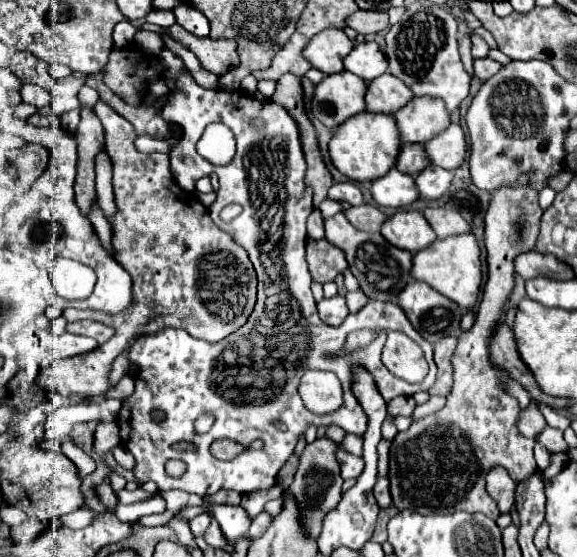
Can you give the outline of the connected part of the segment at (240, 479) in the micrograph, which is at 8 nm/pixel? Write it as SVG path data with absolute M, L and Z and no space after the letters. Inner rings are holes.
M162 47L158 61L164 69L162 75L166 79L174 79L174 87L170 89L160 115L168 123L182 123L182 137L168 153L172 177L180 189L194 191L194 185L202 175L218 175L220 193L208 212L220 229L230 233L232 239L248 251L258 273L258 301L244 327L218 343L194 339L182 329L162 329L154 337L138 337L128 353L128 363L136 373L136 391L122 399L118 413L120 439L136 459L132 469L134 477L140 483L154 481L160 491L182 489L200 497L208 497L220 489L232 489L242 495L272 489L276 485L278 471L292 455L298 435L304 433L308 423L314 423L316 427L340 425L346 433L364 435L366 415L352 393L352 373L356 367L368 371L374 381L382 381L382 397L390 401L398 395L414 395L416 391L430 389L436 379L436 365L432 361L434 351L432 345L404 317L396 303L368 301L368 305L356 315L348 315L340 327L324 325L324 321L320 321L310 291L312 279L304 259L304 247L308 239L306 219L314 209L312 189L304 183L306 161L294 119L274 101L256 101L244 91L200 87L180 55L168 47ZM254 119L262 119L264 127L256 129L252 125ZM212 121L228 125L238 143L236 157L226 167L214 167L196 153L196 141L200 139L204 127ZM230 203L242 205L244 211L242 217L236 217L232 223L224 223L218 215L222 207ZM364 327L380 329L380 335L372 345L350 355L338 355L334 359L322 355L322 351L340 351L346 335ZM388 329L406 333L422 347L430 365L430 373L422 383L398 379L382 365L380 353ZM326 367L338 375L344 389L344 403L338 411L316 415L304 407L298 395L298 383L306 369ZM152 409L162 409L168 415L162 423L158 423L158 429L154 429L154 421L150 417ZM200 415L214 417L214 425L206 435L194 433L194 421ZM274 421L282 421L288 429L282 431L274 425ZM216 439L232 439L240 443L244 451L232 461L216 459L216 465L212 465L208 447ZM180 441L192 443L196 449L172 449L172 443ZM254 441L258 441L258 445L252 445ZM168 459L184 461L188 471L180 479L168 477L164 471L164 463Z

